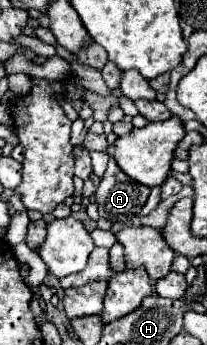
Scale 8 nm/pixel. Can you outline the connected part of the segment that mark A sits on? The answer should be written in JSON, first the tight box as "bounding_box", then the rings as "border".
{"bounding_box":[94,158,150,224],"border":[[[110,158],[108,168],[104,176],[100,178],[98,190],[94,194],[94,200],[98,204],[98,214],[106,220],[130,224],[142,206],[146,204],[150,194],[148,186],[142,186],[140,182],[126,176],[114,158]]]}

